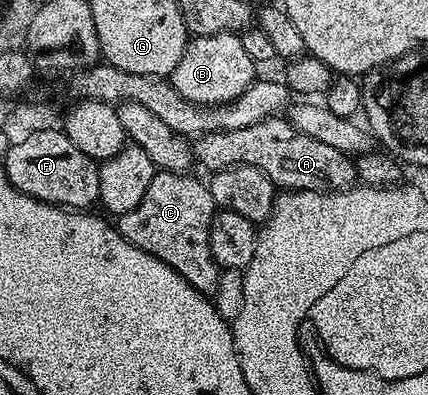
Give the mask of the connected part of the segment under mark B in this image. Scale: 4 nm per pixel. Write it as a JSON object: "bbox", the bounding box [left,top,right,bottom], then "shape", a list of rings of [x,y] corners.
{"bbox":[168,31,256,107],"shape":[[[229,31],[215,35],[196,35],[187,42],[180,65],[168,76],[168,82],[188,101],[201,107],[216,107],[239,99],[255,82],[256,65],[242,44],[241,34]]]}

